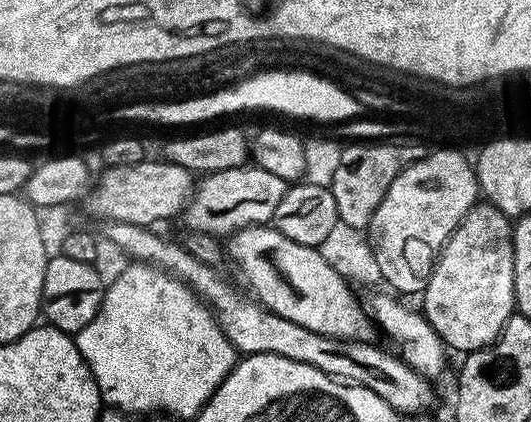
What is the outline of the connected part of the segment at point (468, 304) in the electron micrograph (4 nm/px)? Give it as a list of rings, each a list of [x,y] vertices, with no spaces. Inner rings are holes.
[[[478,201],[467,216],[457,225],[457,230],[445,243],[428,284],[423,291],[423,313],[426,320],[450,351],[478,350],[495,341],[507,320],[515,313],[513,301],[513,222],[491,203]]]

